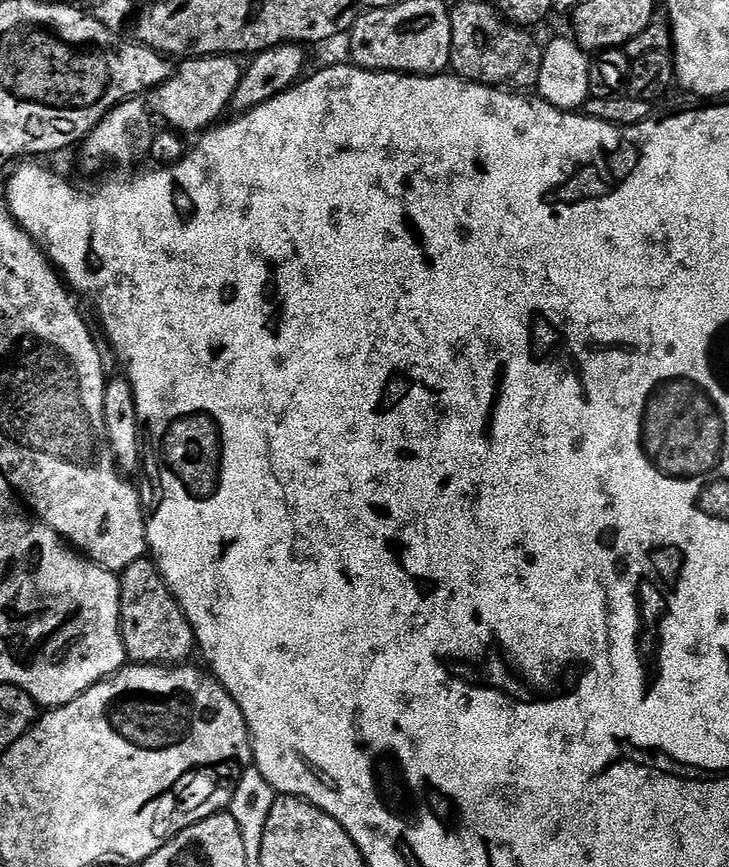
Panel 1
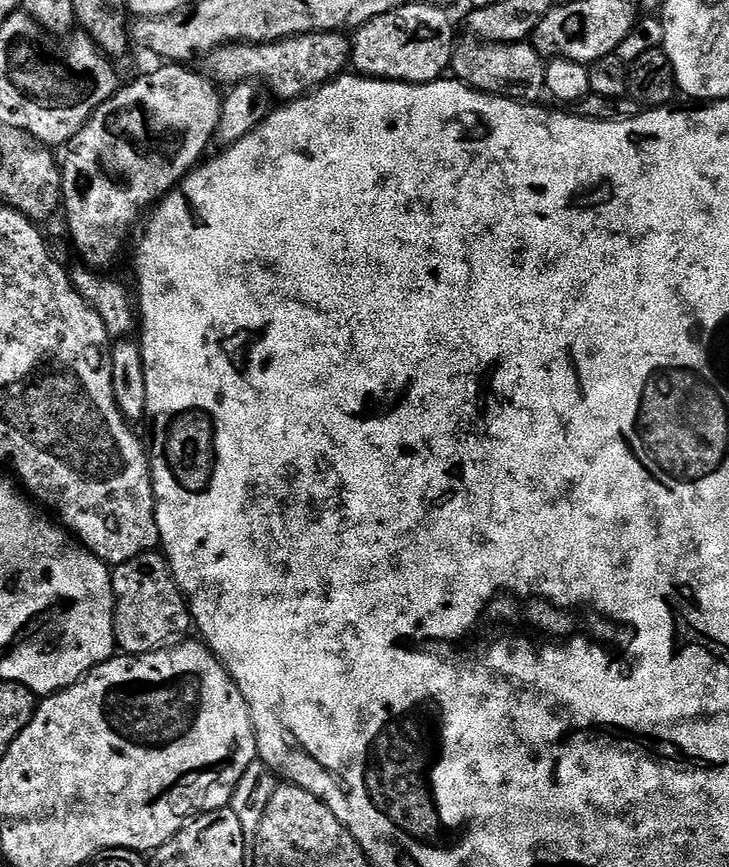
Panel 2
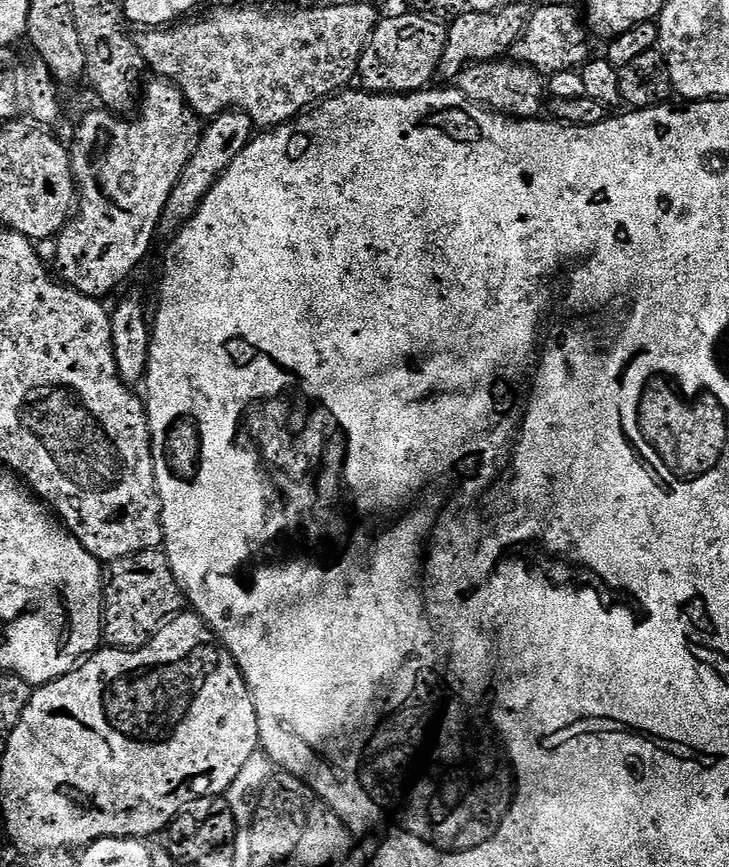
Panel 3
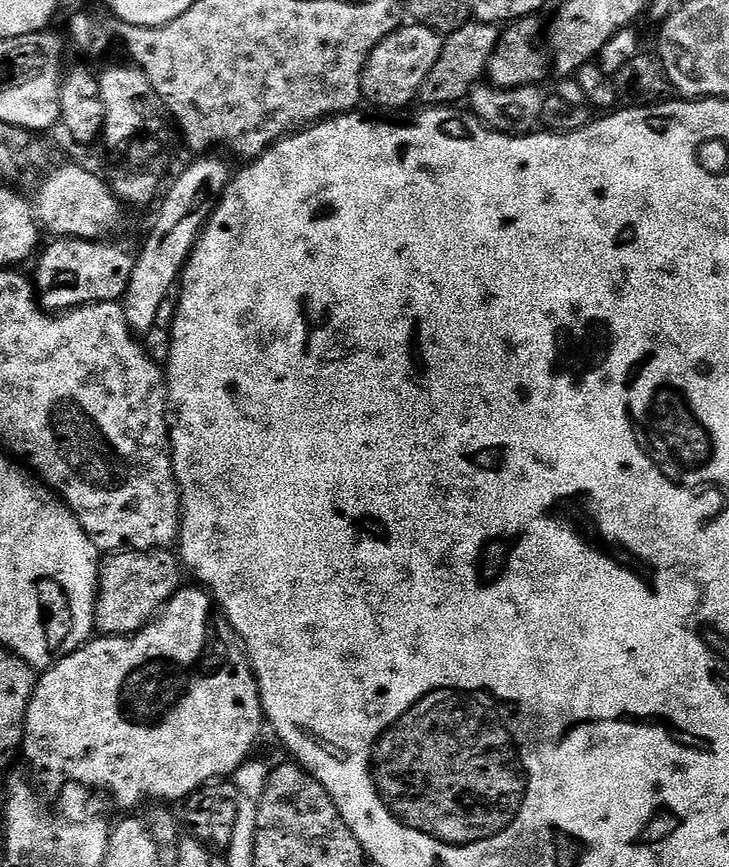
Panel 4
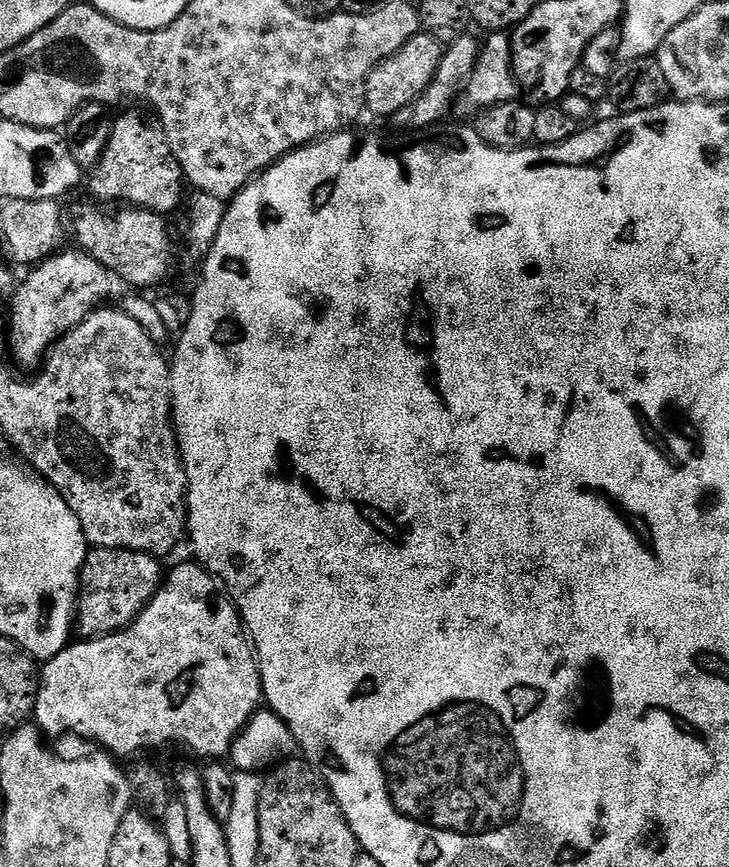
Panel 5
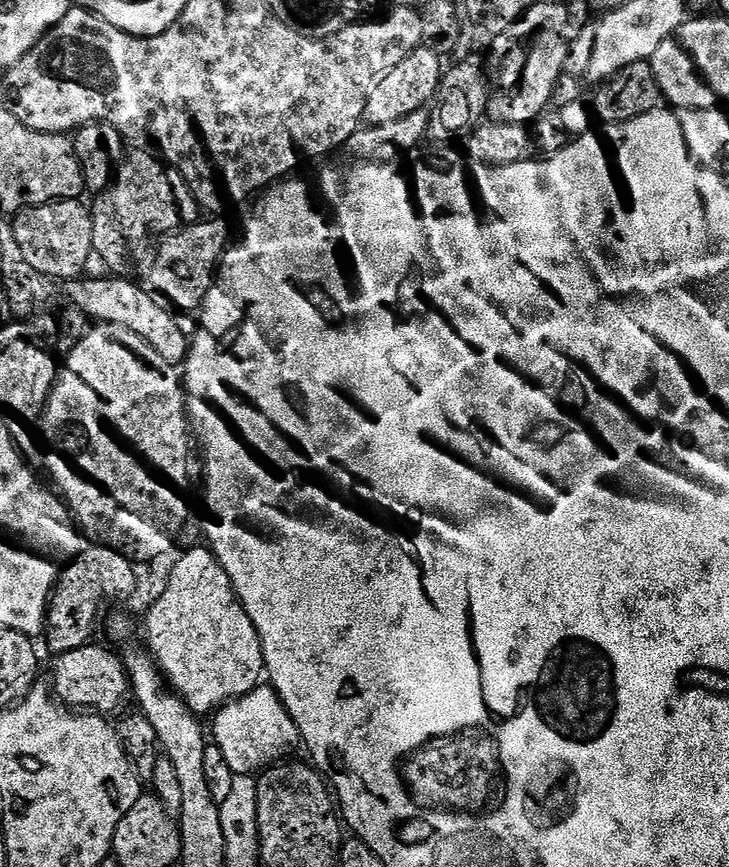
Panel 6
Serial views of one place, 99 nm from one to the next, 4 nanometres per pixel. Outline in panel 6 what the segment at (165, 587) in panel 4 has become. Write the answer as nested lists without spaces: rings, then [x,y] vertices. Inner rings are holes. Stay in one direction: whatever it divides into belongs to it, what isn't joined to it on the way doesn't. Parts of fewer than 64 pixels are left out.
[[[85,547],[75,559],[63,565],[52,587],[52,596],[48,599],[48,618],[44,622],[42,640],[48,643],[53,657],[93,643],[92,635],[96,628],[98,632],[98,621],[101,619],[100,607],[107,600],[124,600],[136,592],[137,565],[133,561],[112,548],[88,547],[92,548]]]

